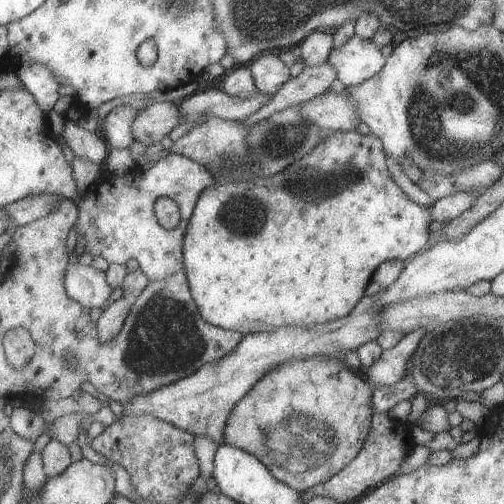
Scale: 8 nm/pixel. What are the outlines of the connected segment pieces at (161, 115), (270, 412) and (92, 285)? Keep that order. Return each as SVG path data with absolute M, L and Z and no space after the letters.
M176 103L152 104L136 116L136 122L132 122L132 136L148 148L161 142L179 124L183 124L180 122L182 118L184 114L178 110Z
M312 356L312 358L296 358L296 360L288 360L284 364L280 364L278 368L272 368L272 372L264 374L256 386L232 408L230 416L226 422L226 427L224 428L224 443L234 446L235 448L240 448L253 456L256 456L260 462L262 462L268 470L270 470L272 476L276 478L279 482L283 484L288 484L288 487L296 490L300 494L304 494L308 488L314 488L318 484L322 484L325 481L333 478L342 468L348 466L356 456L360 453L368 434L370 433L372 416L376 411L373 408L372 394L373 388L368 384L368 381L364 378L358 376L357 370L353 370L348 366L348 364L343 360L336 360L334 357L330 356Z
M82 262L71 265L68 272L67 290L73 300L84 304L84 308L104 310L114 288L108 284L104 272L90 266L84 266Z

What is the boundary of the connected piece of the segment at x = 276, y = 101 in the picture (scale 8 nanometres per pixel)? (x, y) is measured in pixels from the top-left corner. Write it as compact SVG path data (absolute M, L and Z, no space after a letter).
M326 63L322 66L305 67L304 71L296 78L290 78L277 94L272 95L268 104L251 116L241 119L244 126L251 128L262 120L268 120L276 112L286 110L290 106L310 100L314 96L324 94L331 90L331 84L337 78L336 68Z

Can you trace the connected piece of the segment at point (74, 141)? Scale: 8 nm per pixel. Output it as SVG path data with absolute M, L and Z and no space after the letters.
M67 119L63 135L78 158L101 165L108 156L108 144L100 131L84 130L78 121Z

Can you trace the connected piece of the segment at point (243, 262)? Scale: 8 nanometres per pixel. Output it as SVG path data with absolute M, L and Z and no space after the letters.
M338 130L327 132L323 140L320 140L304 158L292 162L290 166L270 177L258 177L250 181L238 181L230 183L217 183L211 188L206 188L198 198L192 217L190 218L187 233L184 238L183 256L184 267L192 300L196 302L198 312L208 324L214 327L240 332L243 336L250 333L274 332L281 327L310 327L334 322L344 318L354 310L356 304L365 297L365 291L371 283L374 272L380 264L388 260L402 260L406 262L415 256L430 238L429 226L433 221L449 224L454 218L458 218L462 212L466 212L481 196L481 192L460 192L454 196L448 196L436 200L430 207L420 206L411 200L394 182L388 166L387 155L382 147L382 140L373 133L360 134L356 130Z

